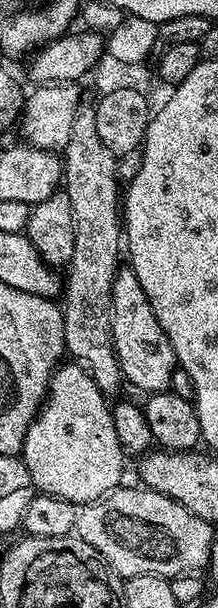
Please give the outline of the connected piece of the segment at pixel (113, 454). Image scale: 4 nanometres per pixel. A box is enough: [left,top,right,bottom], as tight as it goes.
[21,362,125,505]

